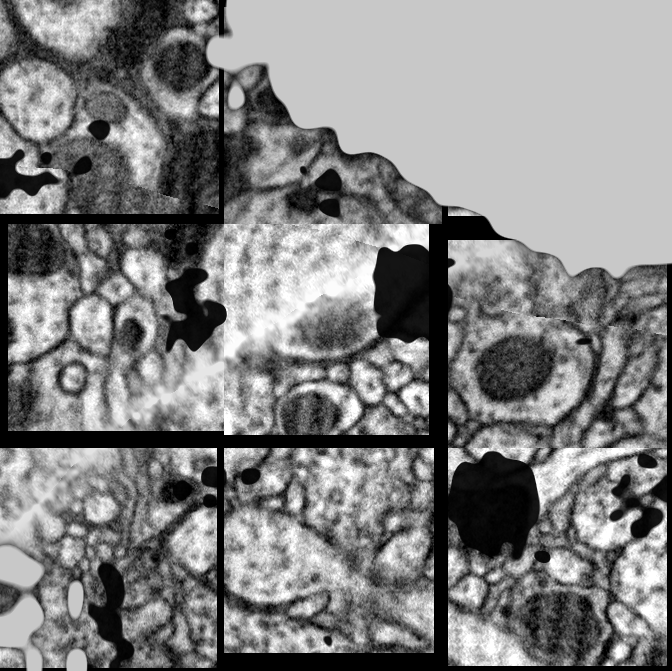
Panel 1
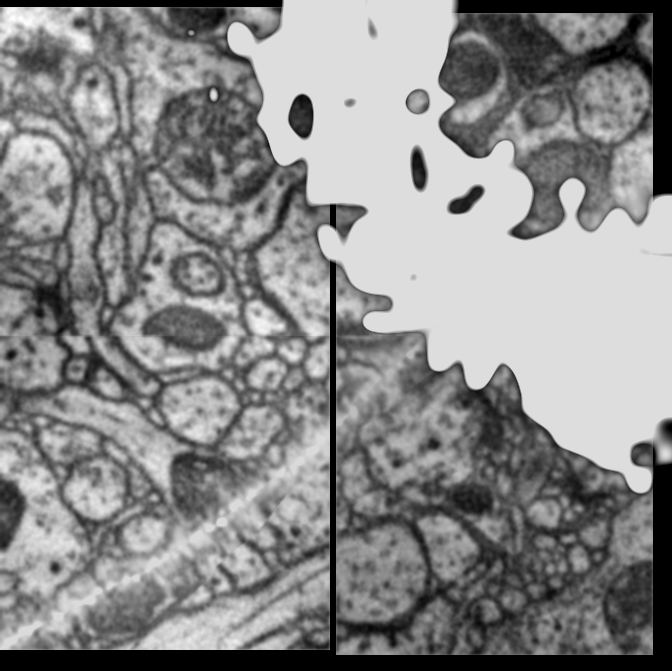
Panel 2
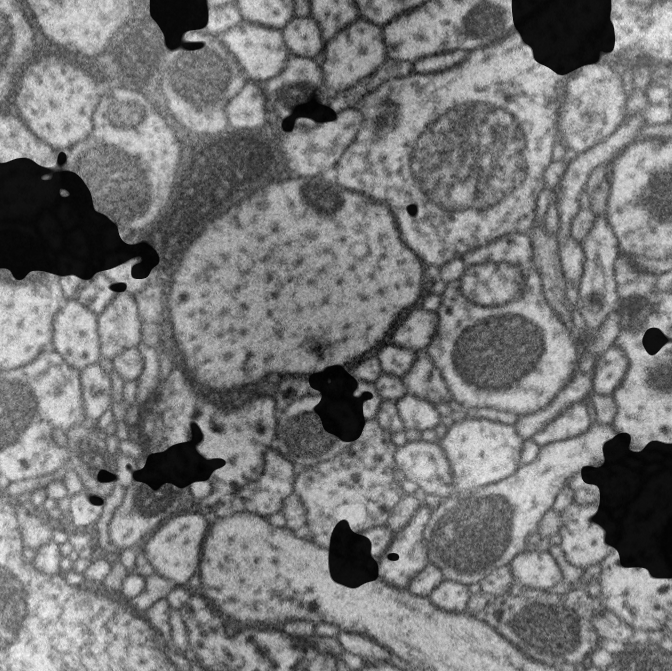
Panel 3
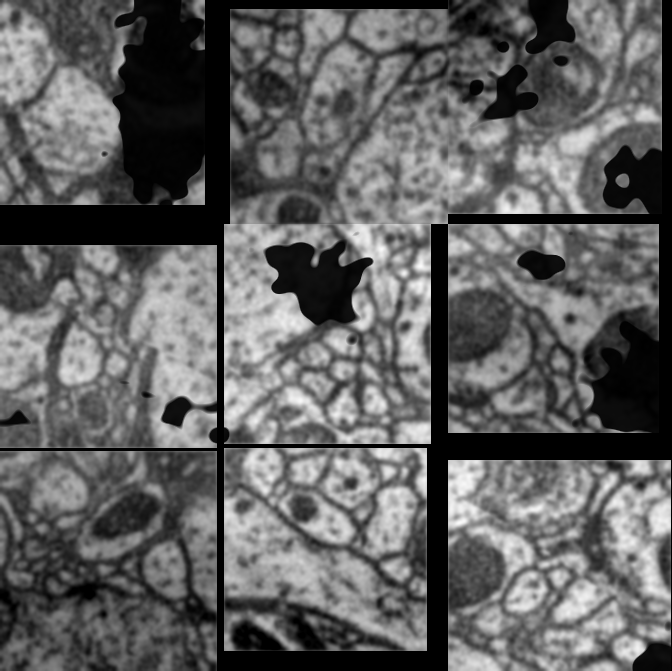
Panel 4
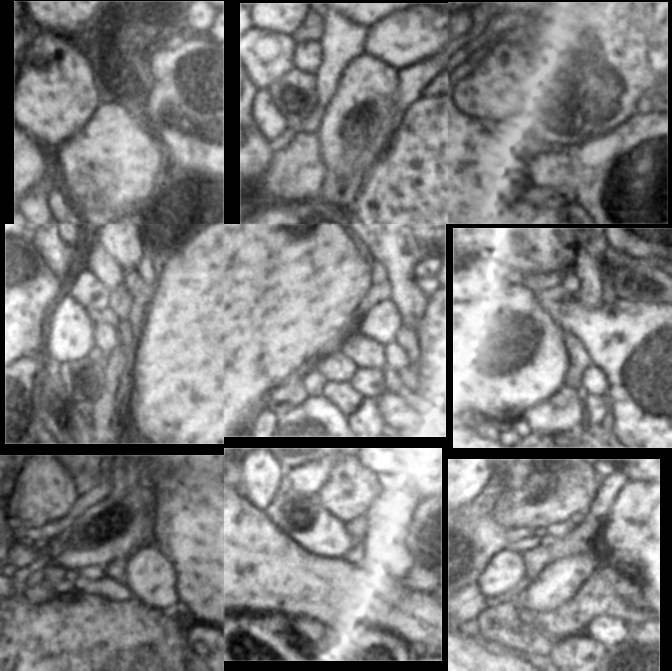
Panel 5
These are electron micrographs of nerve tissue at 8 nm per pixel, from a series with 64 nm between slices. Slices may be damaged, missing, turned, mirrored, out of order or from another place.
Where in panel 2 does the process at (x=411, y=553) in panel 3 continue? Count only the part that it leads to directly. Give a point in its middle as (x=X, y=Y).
(x=243, y=564)

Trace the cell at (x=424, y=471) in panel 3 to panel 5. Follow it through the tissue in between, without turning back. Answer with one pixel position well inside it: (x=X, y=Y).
(x=384, y=455)

